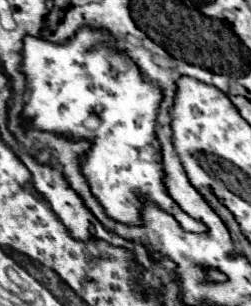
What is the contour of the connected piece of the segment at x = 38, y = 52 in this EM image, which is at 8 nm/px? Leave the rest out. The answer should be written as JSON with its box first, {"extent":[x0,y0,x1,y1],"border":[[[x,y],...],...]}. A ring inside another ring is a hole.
{"extent":[21,26,207,234],"border":[[[81,26],[65,44],[53,44],[37,36],[25,36],[21,72],[27,80],[25,108],[21,114],[27,120],[27,130],[53,132],[73,142],[91,142],[89,150],[81,156],[81,174],[89,182],[91,194],[99,200],[111,220],[127,226],[143,226],[141,212],[145,208],[145,200],[149,200],[159,210],[171,214],[183,230],[199,234],[207,232],[203,222],[191,218],[175,204],[163,184],[165,170],[161,162],[161,144],[157,140],[157,112],[163,100],[163,92],[155,82],[141,74],[137,64],[125,52],[117,50],[117,42],[109,30]]]}

